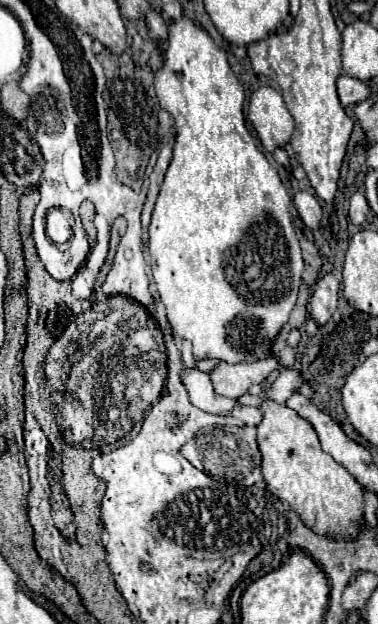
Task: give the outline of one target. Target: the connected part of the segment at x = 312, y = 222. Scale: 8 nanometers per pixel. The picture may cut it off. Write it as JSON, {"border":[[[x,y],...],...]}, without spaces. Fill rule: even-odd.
{"border":[[[296,192],[294,194],[294,204],[296,204],[296,210],[300,214],[300,218],[304,220],[304,224],[310,228],[310,230],[316,230],[316,228],[322,228],[322,222],[324,222],[324,214],[322,214],[322,206],[318,204],[318,200],[308,194],[308,192]]]}

